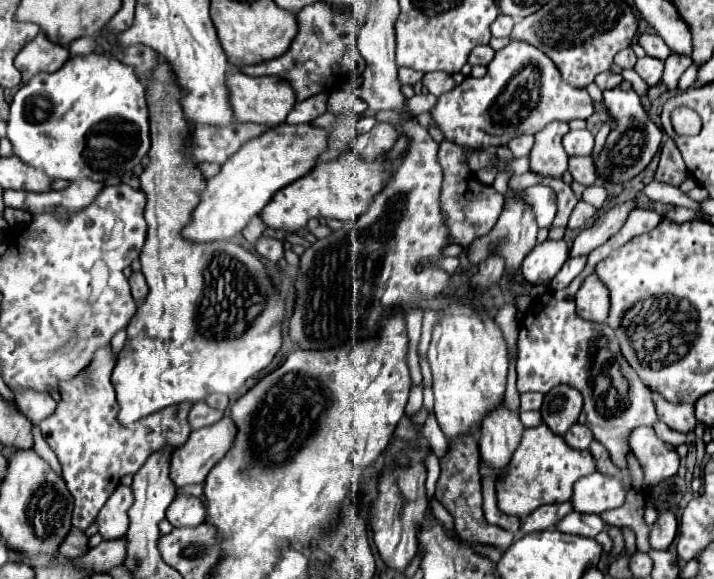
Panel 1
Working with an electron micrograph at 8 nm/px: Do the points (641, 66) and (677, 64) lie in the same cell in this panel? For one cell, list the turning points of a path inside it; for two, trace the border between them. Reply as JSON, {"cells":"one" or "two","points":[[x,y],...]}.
{"cells":"two","points":[[660,84],[661,76],[664,70],[664,62]]}

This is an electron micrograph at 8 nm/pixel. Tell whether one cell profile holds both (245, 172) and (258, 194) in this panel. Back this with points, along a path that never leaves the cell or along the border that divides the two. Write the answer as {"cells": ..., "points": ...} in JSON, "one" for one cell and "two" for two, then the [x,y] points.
{"cells":"one","points":[[258,189]]}

